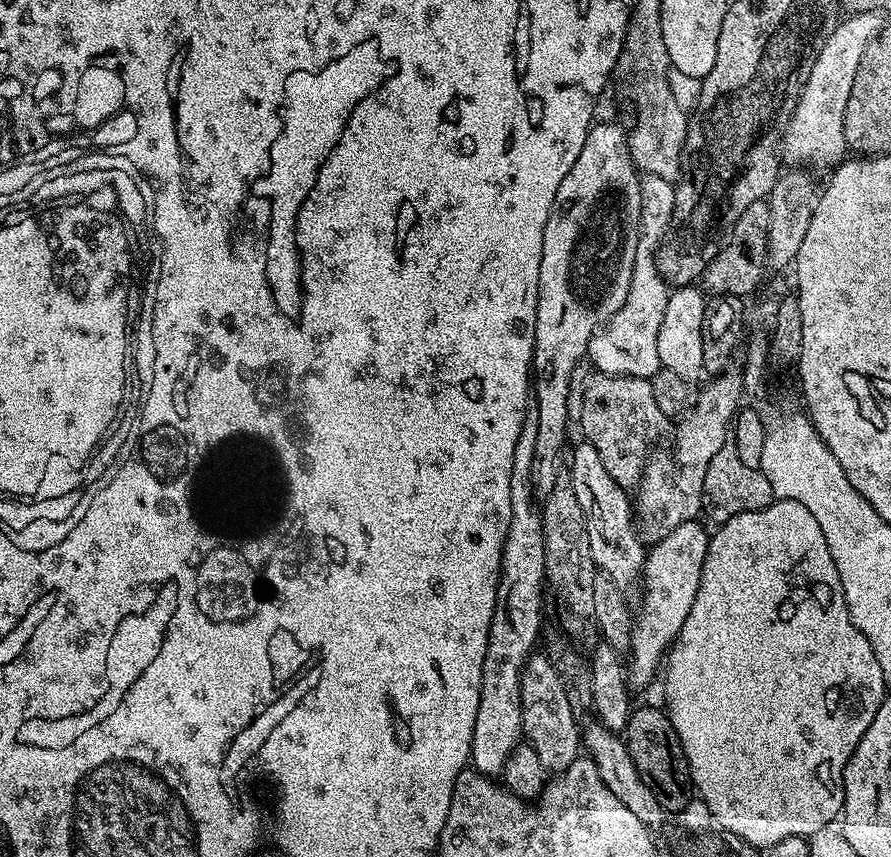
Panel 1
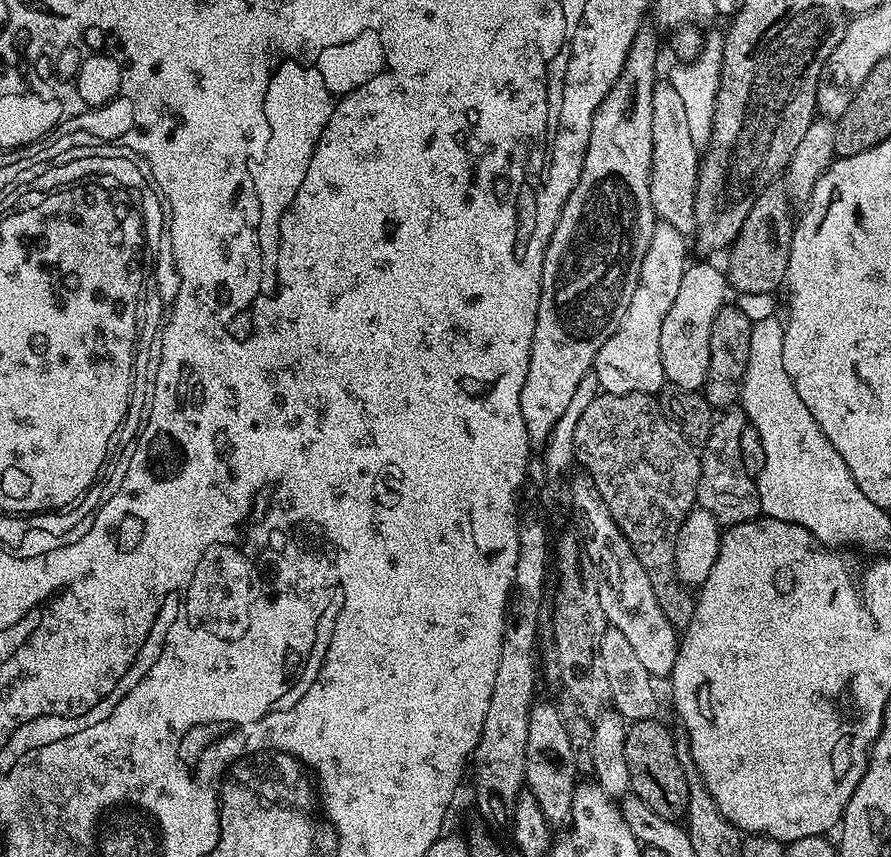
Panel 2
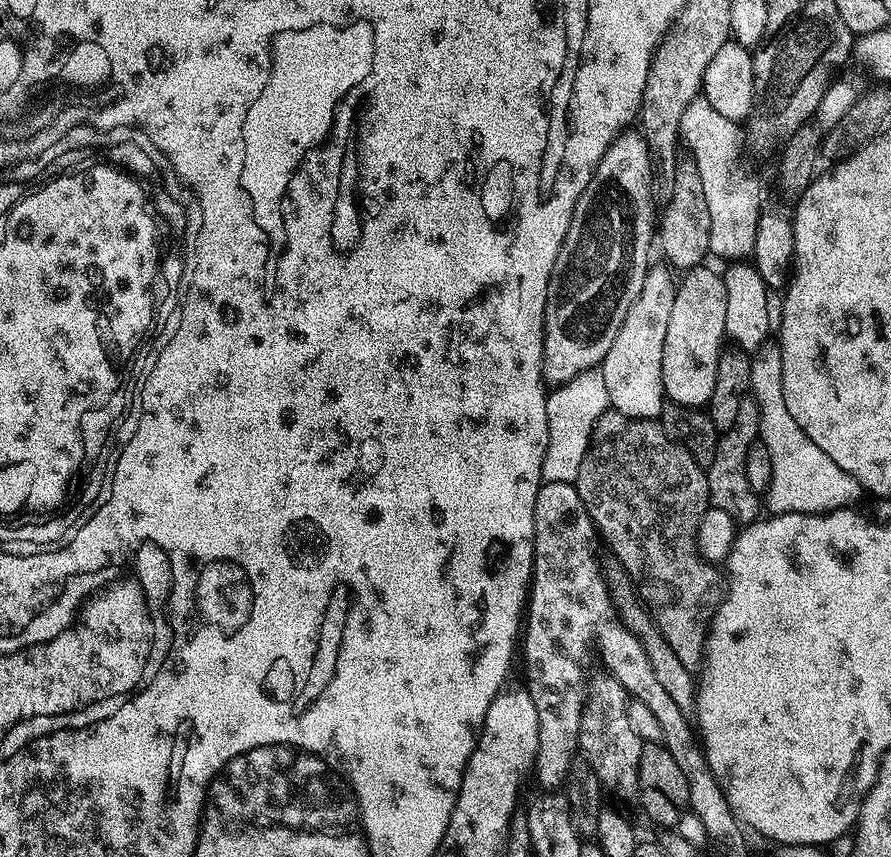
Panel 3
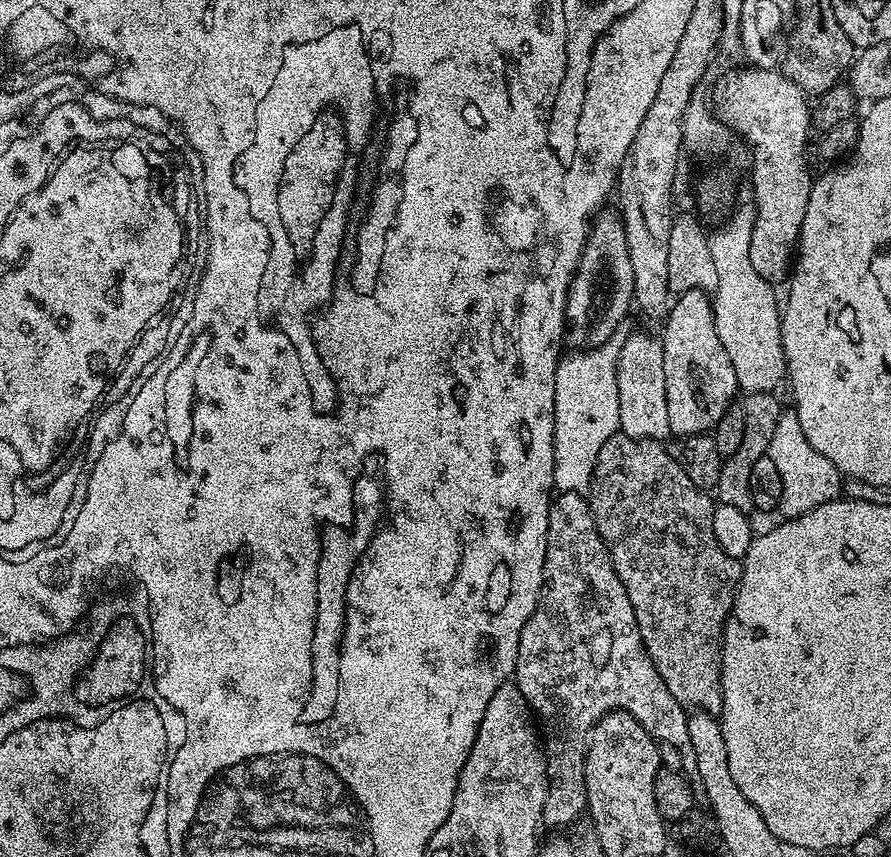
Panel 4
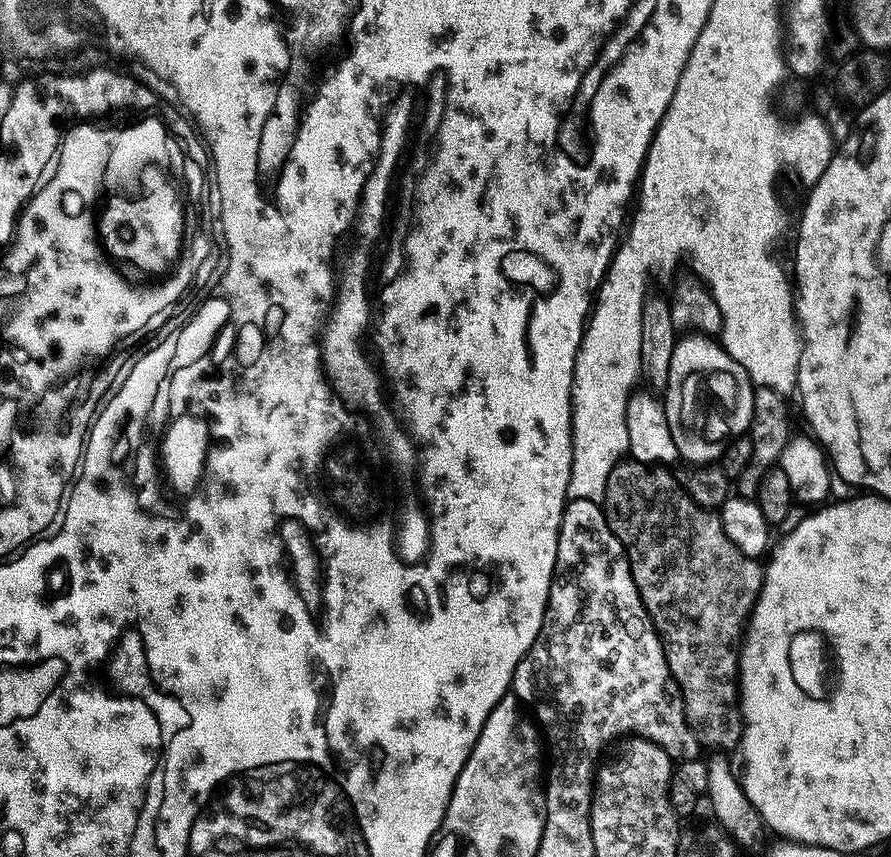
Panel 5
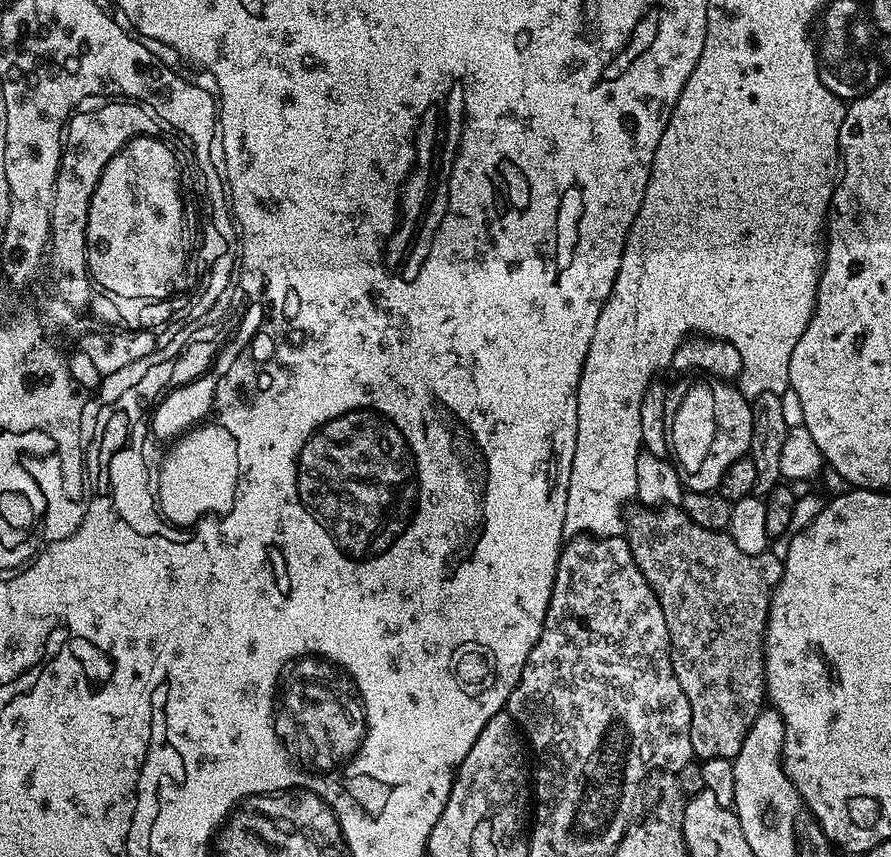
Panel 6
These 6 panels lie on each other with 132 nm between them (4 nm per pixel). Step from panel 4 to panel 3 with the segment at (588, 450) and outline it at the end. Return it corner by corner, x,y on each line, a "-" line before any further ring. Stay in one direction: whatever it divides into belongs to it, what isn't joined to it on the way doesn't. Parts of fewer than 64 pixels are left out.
600,370
578,374
570,382
553,387
547,393
546,418
548,419
548,445
546,458
542,458
543,482
573,483
588,449
594,426
603,412
609,411
610,403

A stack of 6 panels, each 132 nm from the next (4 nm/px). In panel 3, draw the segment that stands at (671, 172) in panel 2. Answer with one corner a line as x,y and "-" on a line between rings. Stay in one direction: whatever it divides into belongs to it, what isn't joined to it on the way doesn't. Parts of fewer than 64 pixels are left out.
691,158
681,159
677,163
676,177
667,200
664,213
658,216
658,248
664,251
663,259
678,270
703,265
704,256
709,255
710,211
706,206
705,195
702,194
702,181

